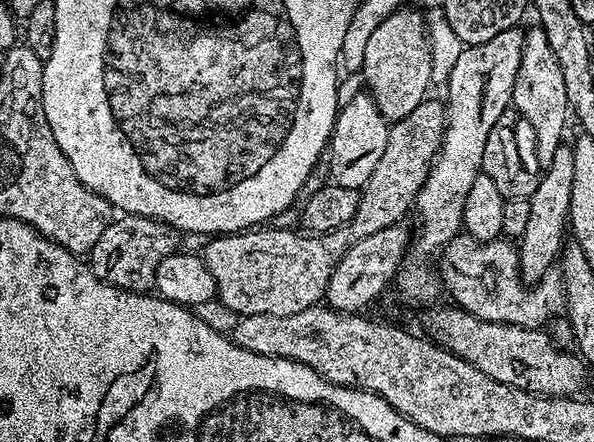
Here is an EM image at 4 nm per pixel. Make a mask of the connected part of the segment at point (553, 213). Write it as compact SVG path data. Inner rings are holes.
M563 142L559 150L551 157L551 162L544 165L541 181L535 190L535 194L529 196L528 202L531 206L531 218L527 221L527 230L519 237L519 270L521 278L526 284L536 284L548 273L558 259L559 253L567 240L567 221L571 210L571 186L575 182L575 154L568 143Z

